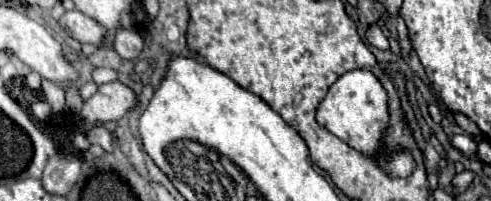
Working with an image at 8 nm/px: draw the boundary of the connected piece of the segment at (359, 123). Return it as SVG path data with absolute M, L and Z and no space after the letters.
M352 70L340 76L328 90L324 102L318 106L316 120L324 124L332 134L336 134L340 140L344 140L348 146L356 148L358 152L364 152L366 156L372 156L388 176L404 178L412 174L412 168L416 166L410 150L398 148L388 152L384 144L384 136L388 134L388 94L382 82L368 70Z

